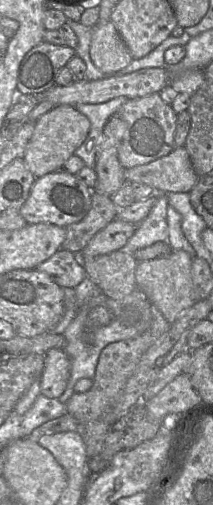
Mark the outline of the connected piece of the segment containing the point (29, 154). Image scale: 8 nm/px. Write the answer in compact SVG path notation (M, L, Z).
M74 106L53 107L35 123L33 135L23 157L27 168L36 178L57 171L85 141L89 131L90 120Z

